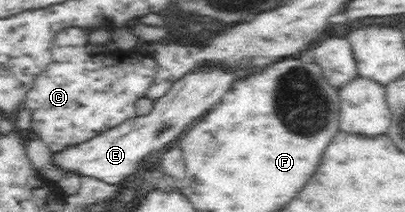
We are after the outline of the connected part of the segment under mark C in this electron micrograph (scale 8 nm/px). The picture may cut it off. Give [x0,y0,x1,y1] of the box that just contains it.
[23,29,157,152]

